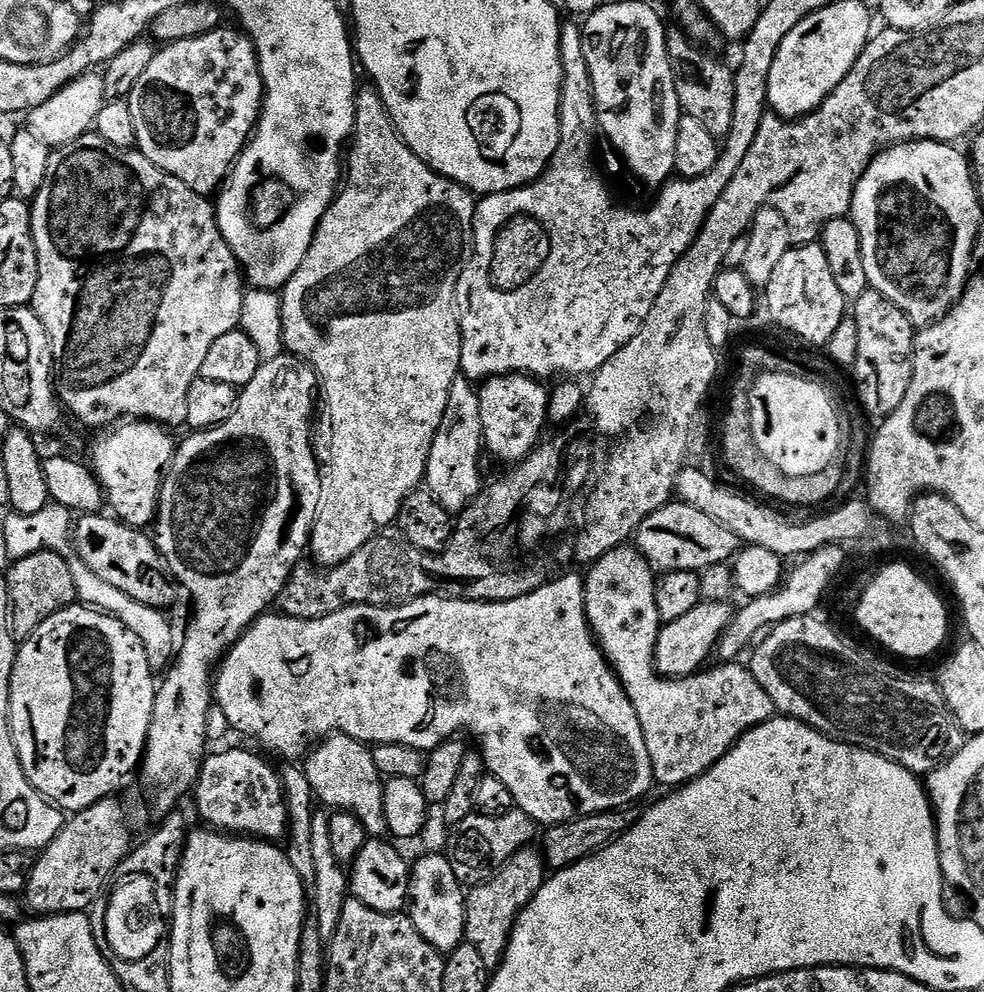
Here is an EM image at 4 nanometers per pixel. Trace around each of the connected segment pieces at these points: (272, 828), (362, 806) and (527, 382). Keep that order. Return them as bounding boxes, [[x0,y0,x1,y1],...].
[[194,748,288,842],[302,734,388,838],[479,372,549,466]]

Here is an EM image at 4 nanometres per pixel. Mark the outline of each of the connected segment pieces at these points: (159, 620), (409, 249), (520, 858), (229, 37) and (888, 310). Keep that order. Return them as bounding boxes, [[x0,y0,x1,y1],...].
[[4,502,174,670],[280,86,477,568],[464,846,546,970],[126,26,264,197],[854,291,914,418]]

